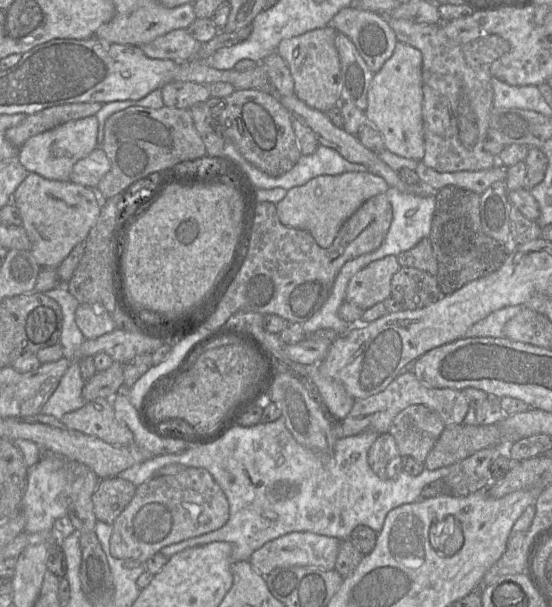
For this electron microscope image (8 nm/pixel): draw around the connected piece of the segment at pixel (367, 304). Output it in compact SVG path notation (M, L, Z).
M393 255L375 260L358 271L350 279L345 301L367 310L391 296L391 280L400 269Z

